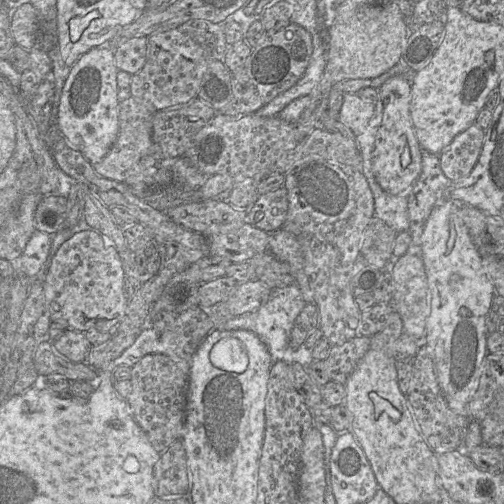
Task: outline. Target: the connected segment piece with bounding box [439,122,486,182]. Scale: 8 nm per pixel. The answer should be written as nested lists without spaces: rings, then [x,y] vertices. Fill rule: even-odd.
[[[474,122],[457,134],[439,154],[440,167],[451,182],[457,182],[471,173],[479,159],[485,132]]]

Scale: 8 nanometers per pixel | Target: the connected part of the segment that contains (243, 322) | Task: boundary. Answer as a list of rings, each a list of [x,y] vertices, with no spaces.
[[[296,284],[273,289],[266,303],[259,309],[227,319],[216,326],[220,330],[248,330],[255,333],[266,345],[273,362],[284,360],[289,346],[290,333],[294,322],[306,305],[302,293]]]

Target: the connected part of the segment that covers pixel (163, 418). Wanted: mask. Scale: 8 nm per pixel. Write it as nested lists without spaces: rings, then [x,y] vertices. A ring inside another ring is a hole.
[[[147,354],[131,367],[131,392],[126,401],[134,420],[160,454],[182,437],[188,378],[183,366],[164,354]]]

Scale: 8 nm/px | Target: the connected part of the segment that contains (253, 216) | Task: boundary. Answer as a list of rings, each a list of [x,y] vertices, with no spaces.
[[[282,186],[260,195],[248,208],[245,222],[270,234],[282,228],[287,210],[287,190]]]

